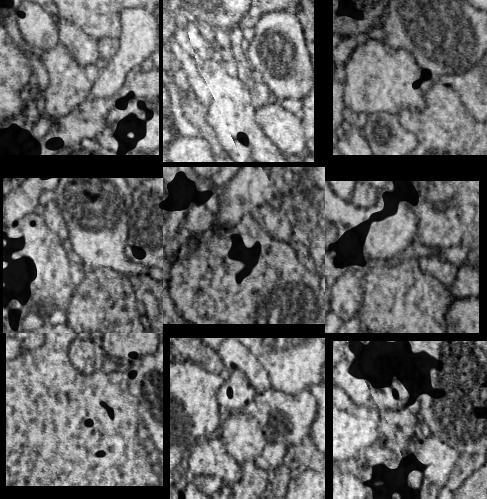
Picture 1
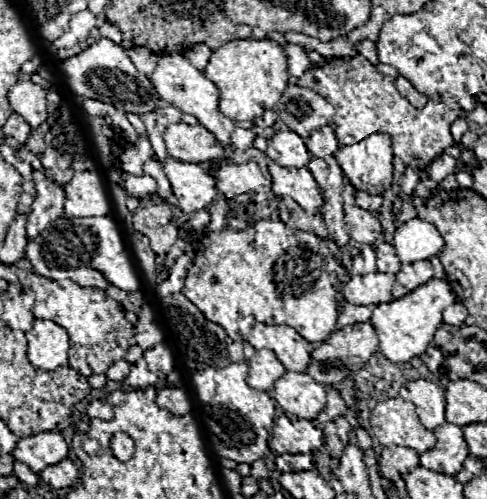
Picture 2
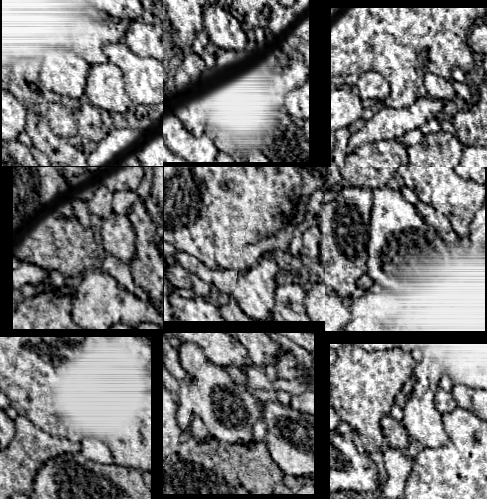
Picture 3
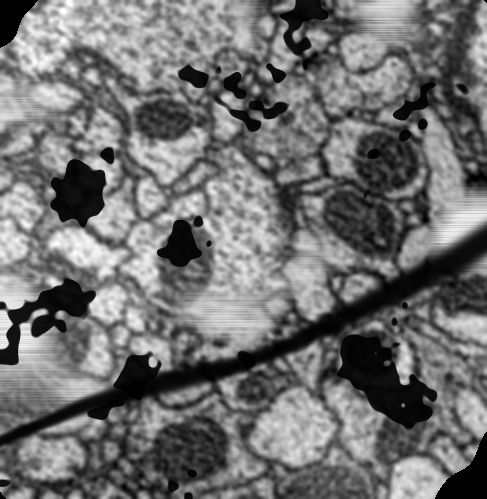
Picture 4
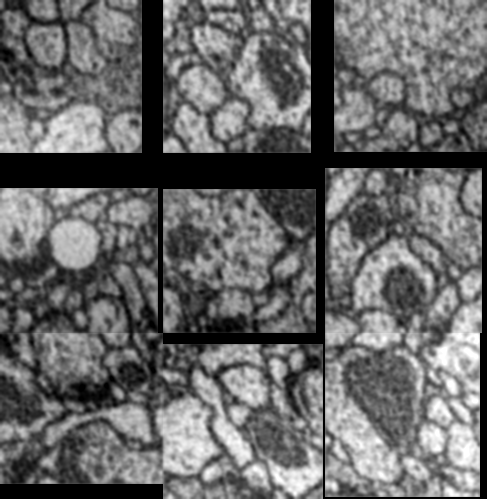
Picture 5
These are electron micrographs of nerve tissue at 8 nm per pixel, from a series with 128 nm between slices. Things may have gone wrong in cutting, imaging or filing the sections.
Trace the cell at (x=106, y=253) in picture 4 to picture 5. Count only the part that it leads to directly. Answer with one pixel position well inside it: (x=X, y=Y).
(x=77, y=132)

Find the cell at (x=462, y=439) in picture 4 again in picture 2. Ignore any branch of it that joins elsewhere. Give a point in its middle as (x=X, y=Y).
(x=166, y=14)

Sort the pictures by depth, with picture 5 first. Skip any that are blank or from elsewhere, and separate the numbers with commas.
5, 2, 3, 1, 4

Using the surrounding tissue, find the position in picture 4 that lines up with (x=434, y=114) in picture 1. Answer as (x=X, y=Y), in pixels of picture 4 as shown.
(x=244, y=445)

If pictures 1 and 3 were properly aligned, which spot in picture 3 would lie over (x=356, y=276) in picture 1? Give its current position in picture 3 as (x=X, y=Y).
(x=109, y=252)

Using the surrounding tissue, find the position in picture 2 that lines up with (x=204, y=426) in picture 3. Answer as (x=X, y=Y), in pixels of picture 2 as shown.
(x=198, y=63)

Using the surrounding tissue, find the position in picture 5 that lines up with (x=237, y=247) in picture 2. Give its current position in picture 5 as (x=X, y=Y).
(x=236, y=276)

